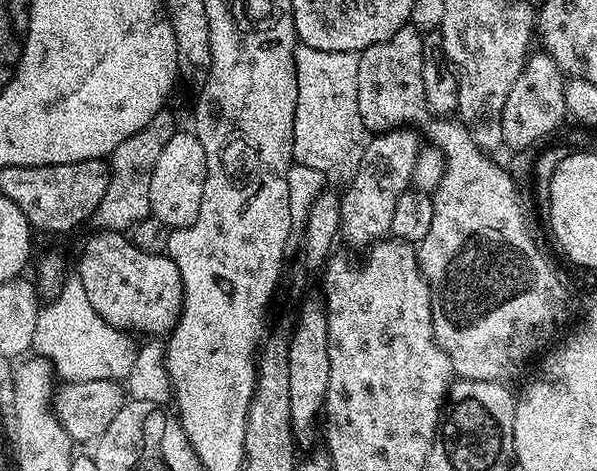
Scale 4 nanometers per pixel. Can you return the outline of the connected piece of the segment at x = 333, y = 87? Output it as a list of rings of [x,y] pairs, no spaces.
[[[297,46],[298,105],[292,134],[295,162],[310,165],[310,169],[331,172],[331,167],[338,166],[352,150],[355,152],[365,138],[366,128],[358,113],[359,60],[359,54],[354,51],[323,51]]]

